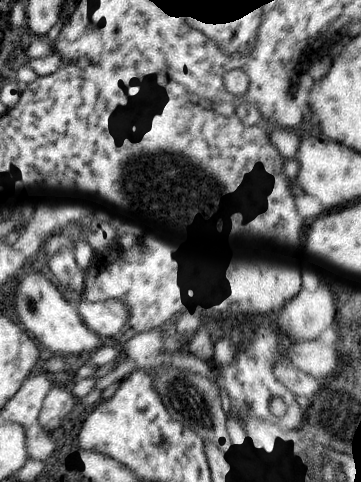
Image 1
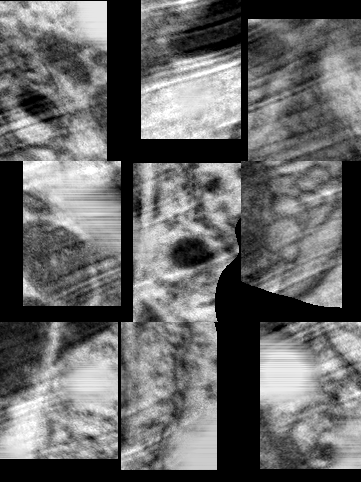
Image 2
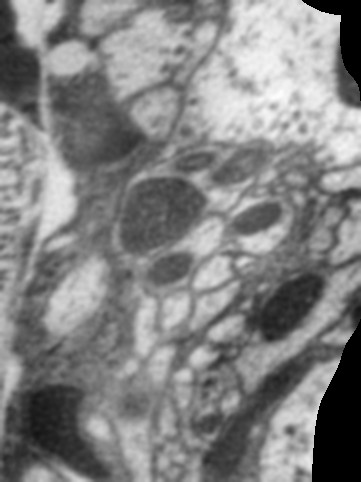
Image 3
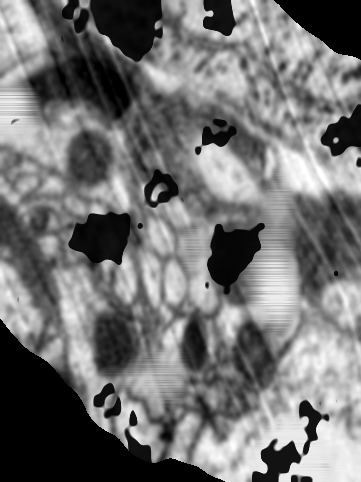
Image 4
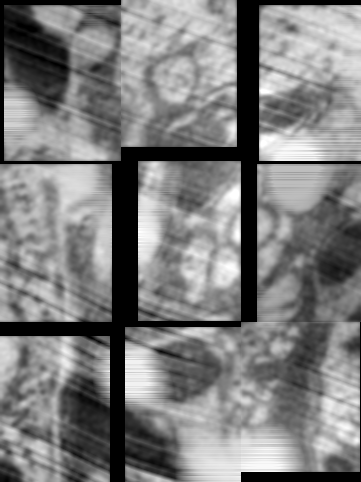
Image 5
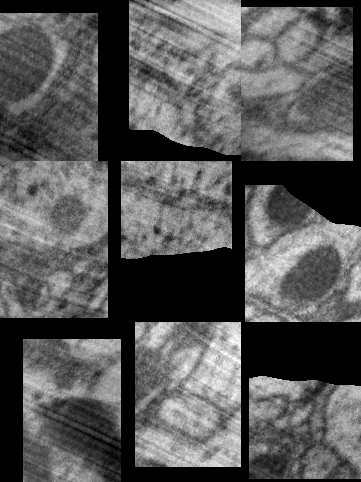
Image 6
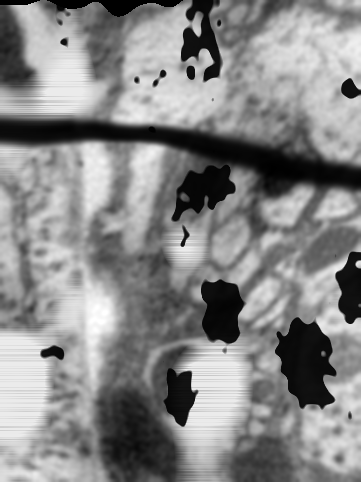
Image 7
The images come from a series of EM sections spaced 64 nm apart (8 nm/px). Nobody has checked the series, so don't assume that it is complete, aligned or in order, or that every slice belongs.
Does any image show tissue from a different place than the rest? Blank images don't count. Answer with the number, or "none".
1

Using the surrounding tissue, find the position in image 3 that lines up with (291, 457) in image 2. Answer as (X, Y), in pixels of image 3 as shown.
(238, 432)

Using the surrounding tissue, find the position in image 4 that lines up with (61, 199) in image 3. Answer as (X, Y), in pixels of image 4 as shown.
(301, 174)

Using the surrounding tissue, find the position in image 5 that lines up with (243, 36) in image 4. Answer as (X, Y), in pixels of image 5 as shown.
(2, 308)

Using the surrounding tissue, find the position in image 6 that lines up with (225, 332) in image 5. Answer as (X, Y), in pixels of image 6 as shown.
(64, 26)

